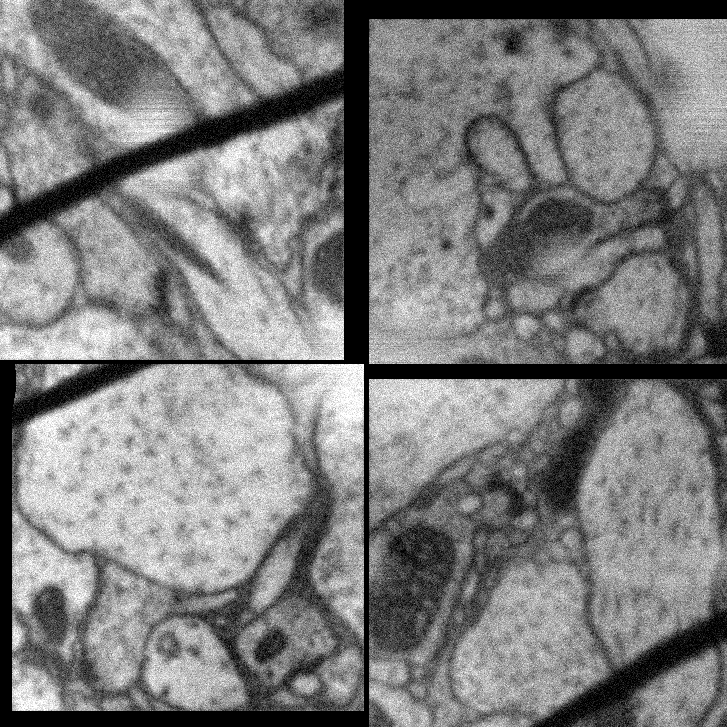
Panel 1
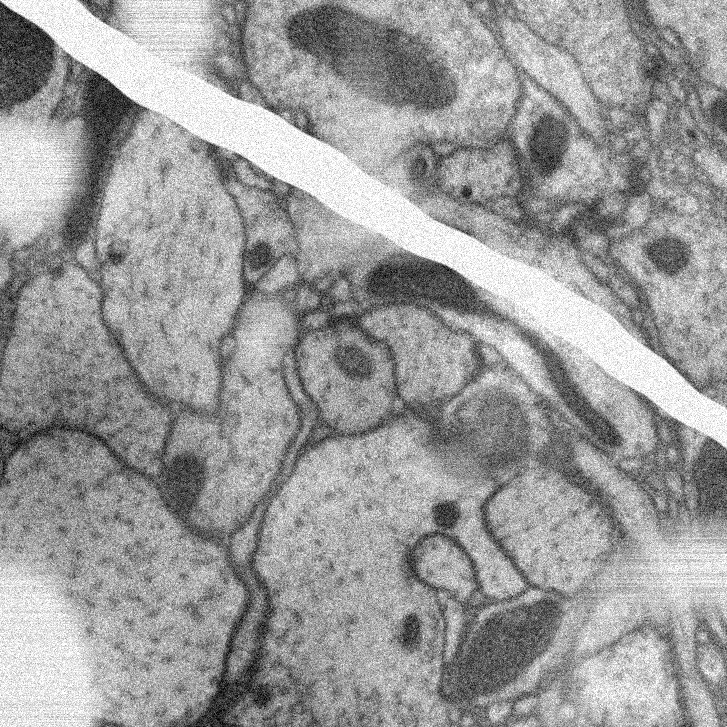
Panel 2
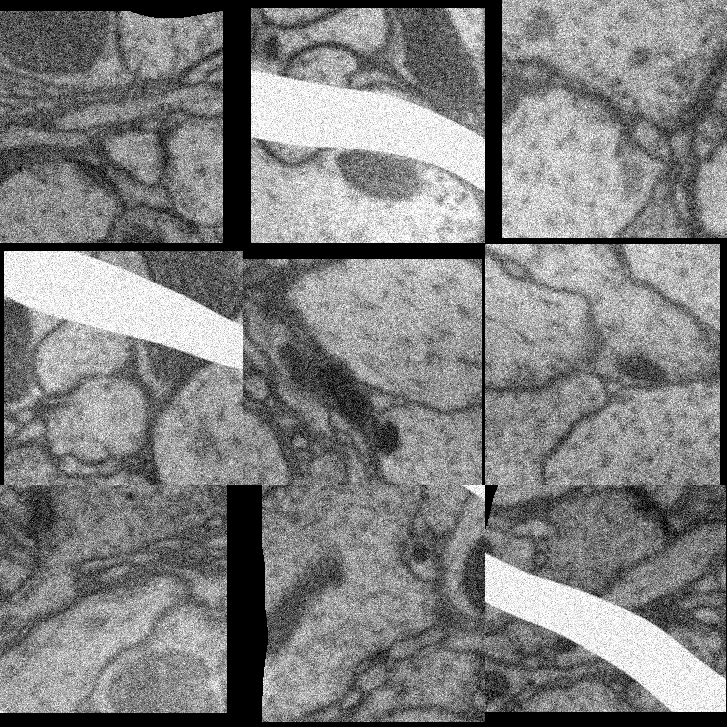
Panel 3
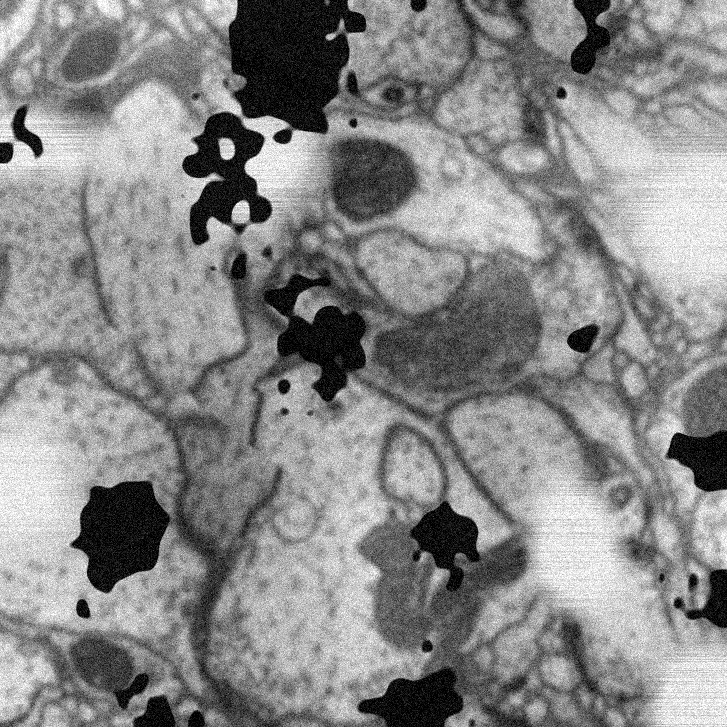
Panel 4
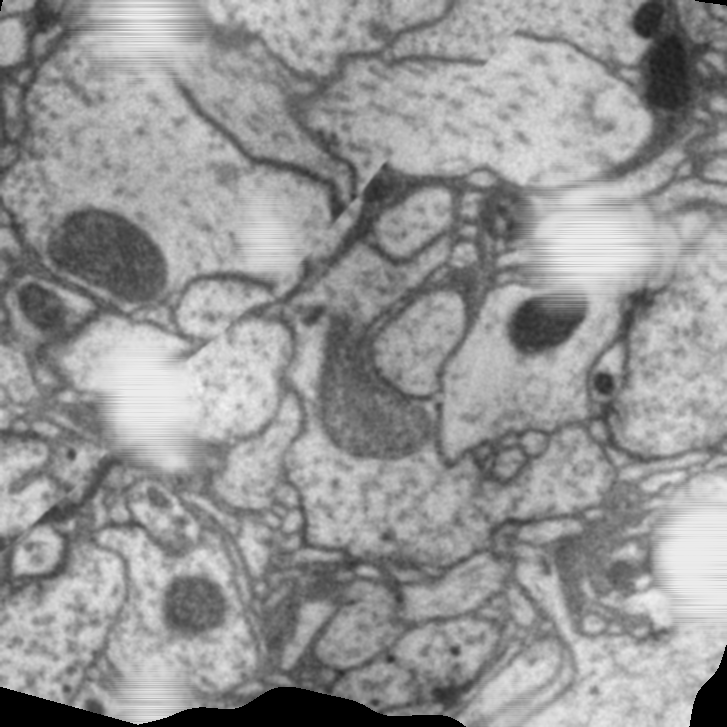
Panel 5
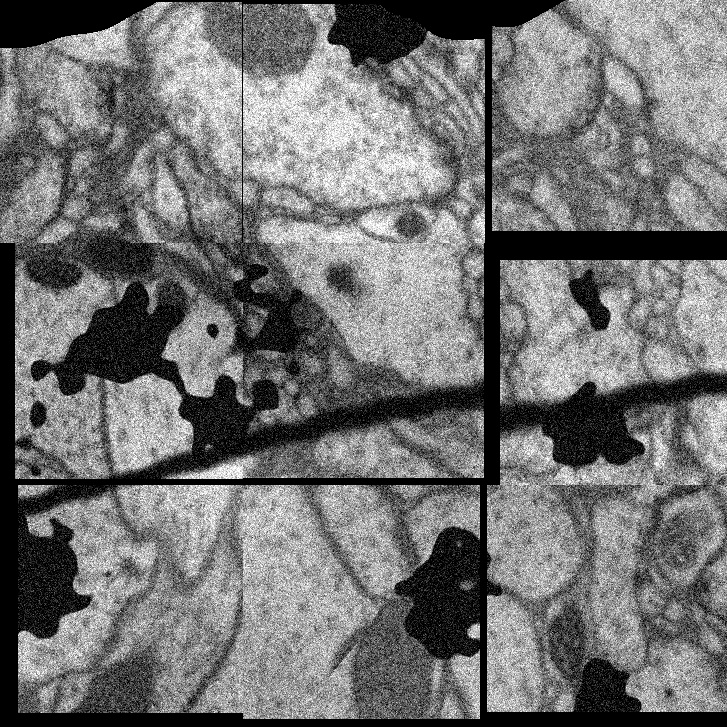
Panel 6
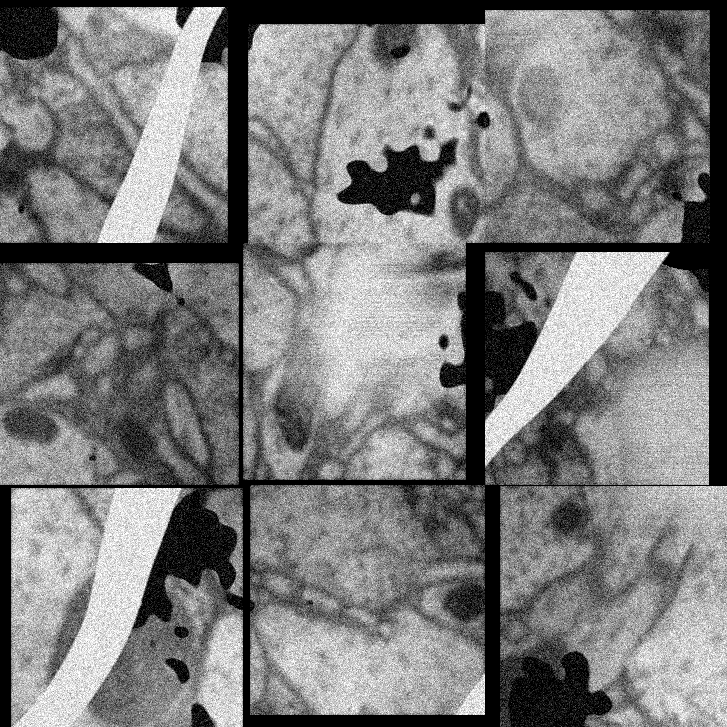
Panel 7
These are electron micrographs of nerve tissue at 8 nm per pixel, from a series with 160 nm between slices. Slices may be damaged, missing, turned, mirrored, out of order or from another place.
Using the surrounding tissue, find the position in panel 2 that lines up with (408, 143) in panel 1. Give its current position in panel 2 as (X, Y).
(367, 570)

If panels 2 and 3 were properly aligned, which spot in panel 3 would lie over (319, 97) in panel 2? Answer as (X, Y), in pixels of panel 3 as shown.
(340, 640)

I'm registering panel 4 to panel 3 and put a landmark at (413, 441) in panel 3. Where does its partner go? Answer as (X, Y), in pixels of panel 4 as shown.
(56, 182)

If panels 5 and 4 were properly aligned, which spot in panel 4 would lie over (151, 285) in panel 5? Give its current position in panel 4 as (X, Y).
(393, 535)

